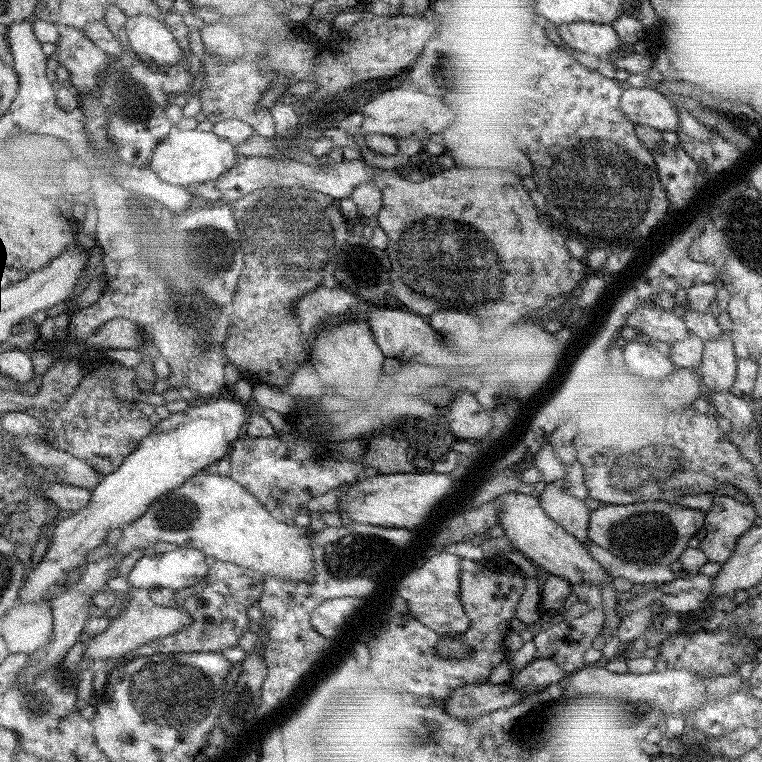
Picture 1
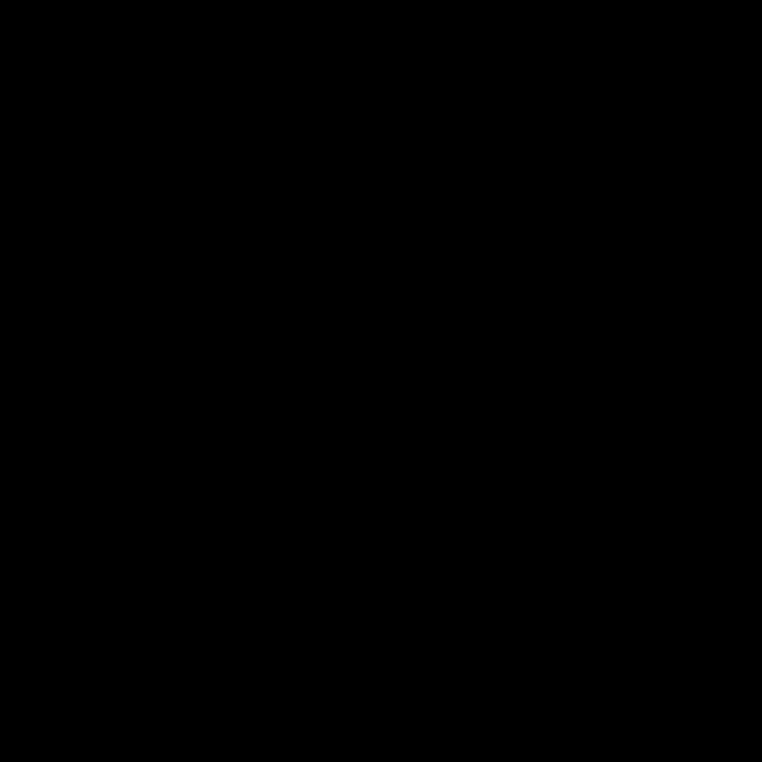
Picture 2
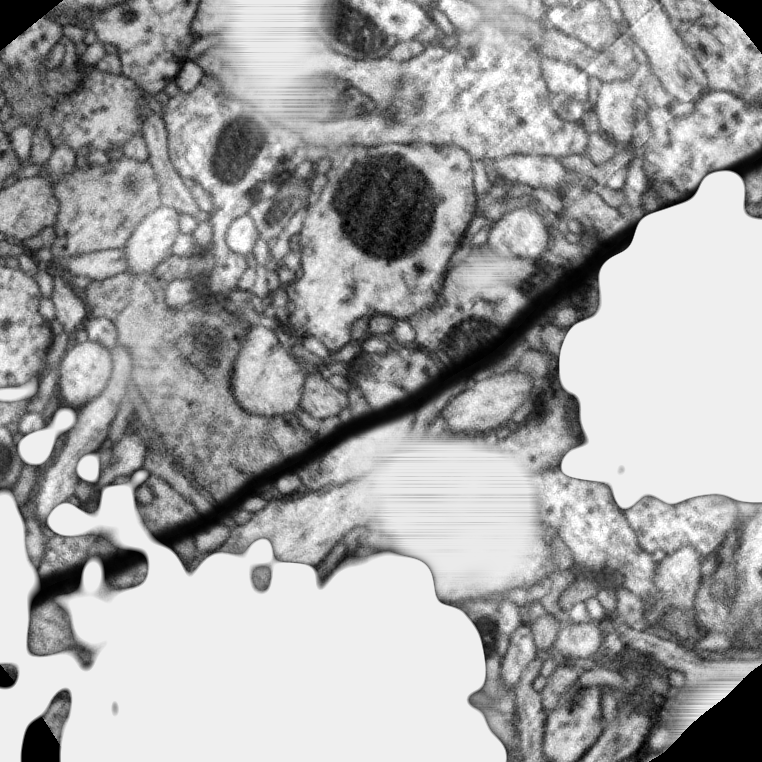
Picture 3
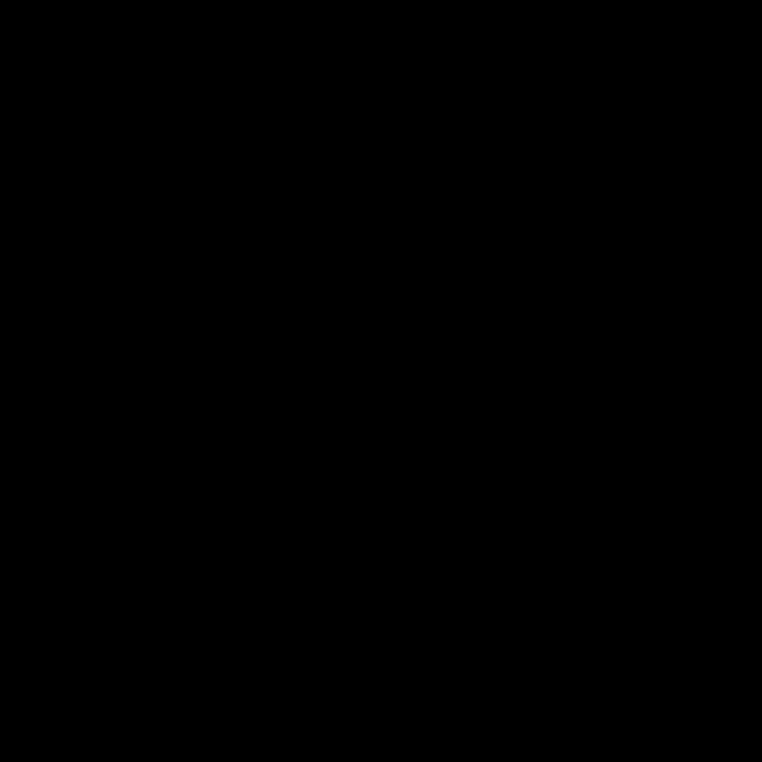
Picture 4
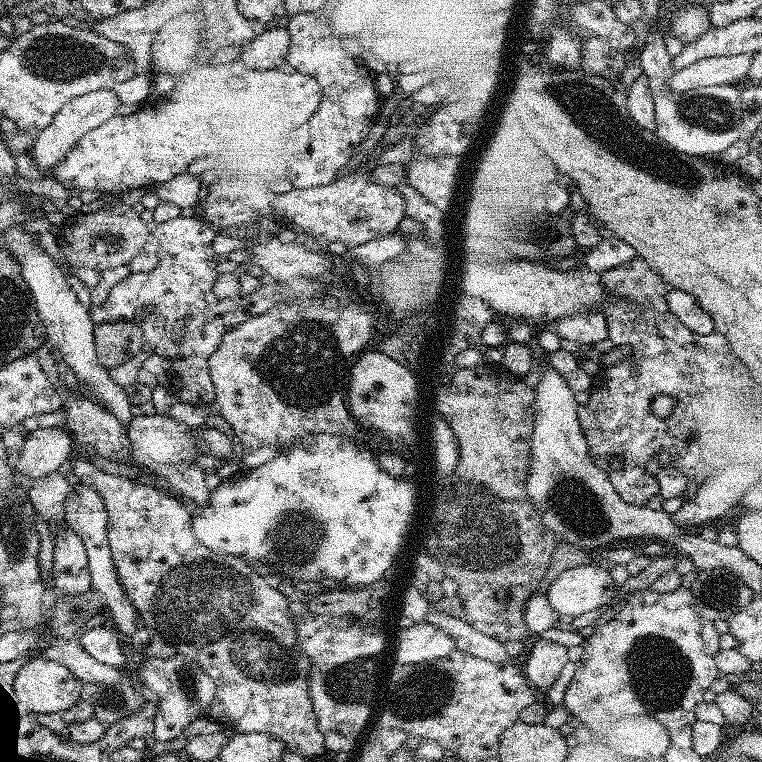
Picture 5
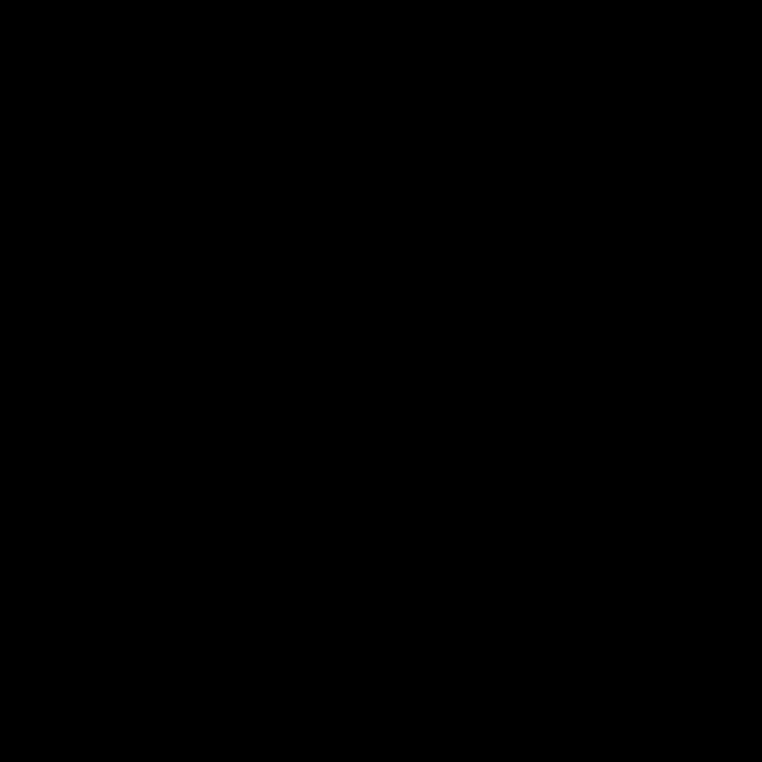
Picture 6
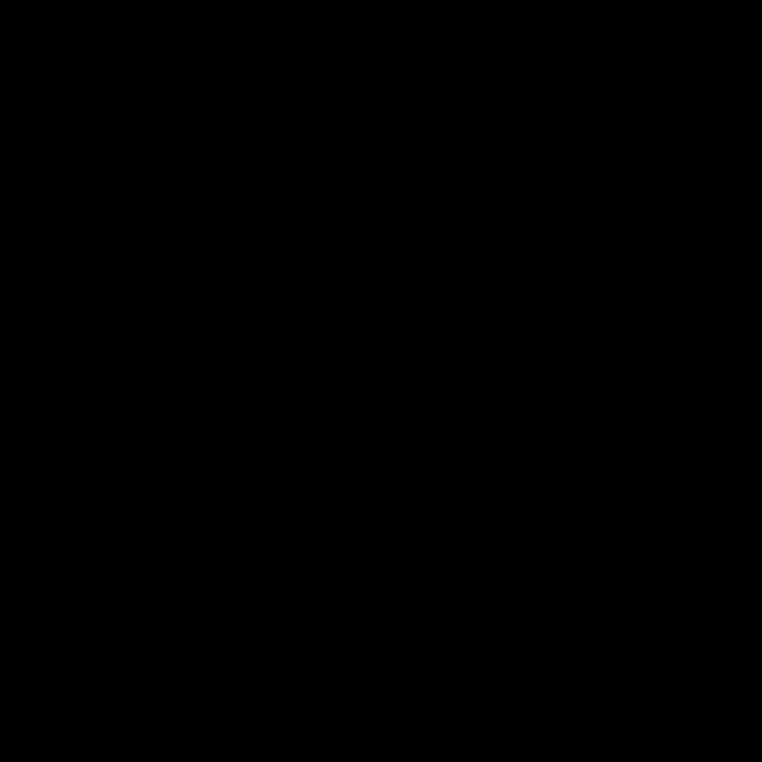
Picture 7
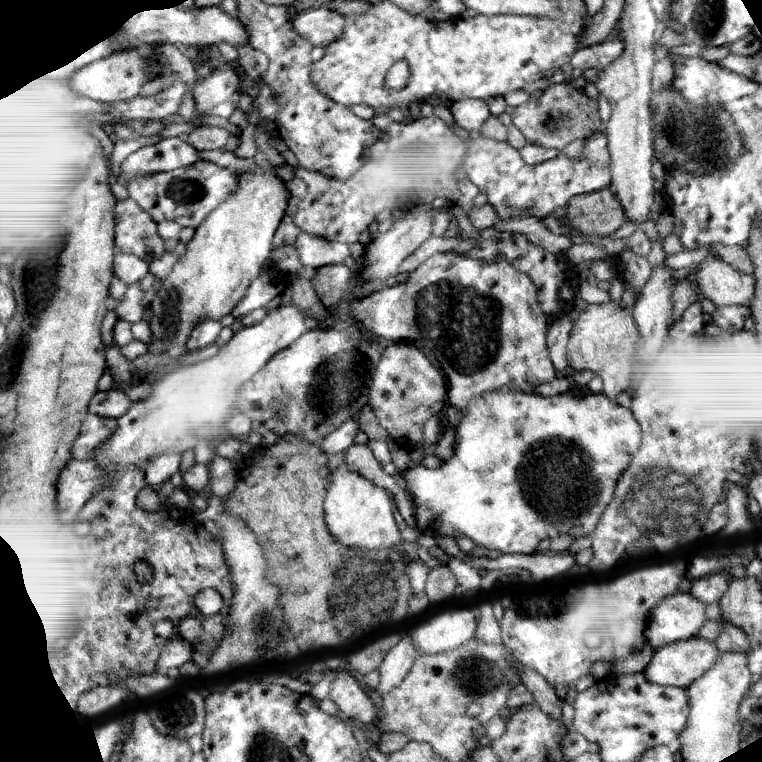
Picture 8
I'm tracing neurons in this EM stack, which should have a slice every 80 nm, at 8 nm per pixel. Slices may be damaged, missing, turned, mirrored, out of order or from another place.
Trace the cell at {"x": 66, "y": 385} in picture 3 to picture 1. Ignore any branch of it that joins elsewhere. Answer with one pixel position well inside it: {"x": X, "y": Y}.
{"x": 188, "y": 157}

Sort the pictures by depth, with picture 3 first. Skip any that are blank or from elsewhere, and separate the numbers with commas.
3, 8, 5, 1

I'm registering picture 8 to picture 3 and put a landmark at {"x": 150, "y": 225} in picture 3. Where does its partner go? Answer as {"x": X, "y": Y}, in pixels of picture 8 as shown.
{"x": 444, "y": 642}

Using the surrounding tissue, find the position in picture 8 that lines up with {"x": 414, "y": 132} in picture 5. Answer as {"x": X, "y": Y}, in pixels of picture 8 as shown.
{"x": 249, "y": 167}

